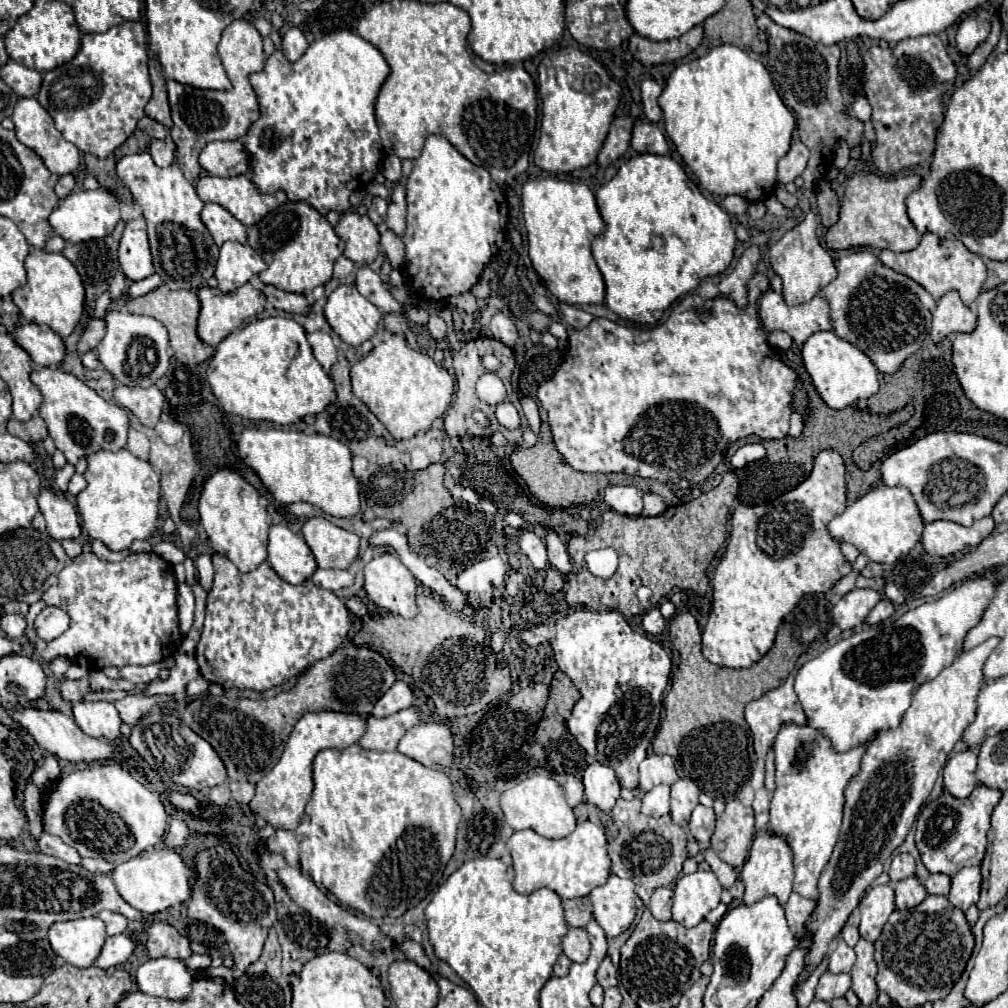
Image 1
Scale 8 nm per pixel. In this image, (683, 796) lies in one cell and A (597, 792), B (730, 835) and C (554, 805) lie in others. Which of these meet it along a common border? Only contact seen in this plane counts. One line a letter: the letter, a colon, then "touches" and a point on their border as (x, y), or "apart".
A: apart
B: apart
C: apart

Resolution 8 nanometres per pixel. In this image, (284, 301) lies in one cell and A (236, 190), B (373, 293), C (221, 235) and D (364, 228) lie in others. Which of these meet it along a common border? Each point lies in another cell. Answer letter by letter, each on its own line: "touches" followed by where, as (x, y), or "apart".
A: apart
B: apart
C: apart
D: apart

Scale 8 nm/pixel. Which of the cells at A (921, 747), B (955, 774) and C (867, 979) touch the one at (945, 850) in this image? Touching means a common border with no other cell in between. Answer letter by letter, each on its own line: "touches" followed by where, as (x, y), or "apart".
A: touches (918, 813)
B: touches (960, 797)
C: apart

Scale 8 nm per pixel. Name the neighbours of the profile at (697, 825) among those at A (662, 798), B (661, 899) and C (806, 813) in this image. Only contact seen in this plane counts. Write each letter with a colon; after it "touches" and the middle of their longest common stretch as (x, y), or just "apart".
A: apart
B: apart
C: apart

